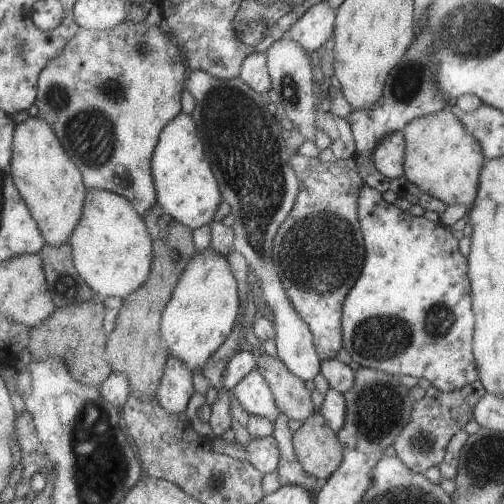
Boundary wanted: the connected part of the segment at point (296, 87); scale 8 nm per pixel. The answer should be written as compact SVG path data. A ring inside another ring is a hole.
M286 36L271 44L265 53L271 76L271 89L278 94L279 104L282 104L287 117L294 126L298 126L298 130L306 140L314 141L318 131L315 125L315 112L317 110L314 108L314 82L317 80L317 76L312 72L313 62L308 51L294 39Z

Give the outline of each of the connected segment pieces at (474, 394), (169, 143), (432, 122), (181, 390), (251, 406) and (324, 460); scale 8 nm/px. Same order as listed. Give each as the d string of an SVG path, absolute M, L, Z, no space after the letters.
M480 379L448 394L444 394L438 387L428 388L422 400L416 401L410 423L404 426L402 434L394 441L397 457L415 473L425 473L429 468L438 466L445 457L448 443L459 430L465 428L468 421L475 418L476 403L486 393Z
M178 114L162 129L151 158L151 167L157 202L174 220L192 230L213 221L222 201L221 190L191 114Z
M450 110L412 119L403 130L405 138L404 176L422 192L447 205L465 204L470 208L478 192L485 156L480 143Z
M169 354L156 392L157 399L164 410L175 415L185 414L188 401L195 392L192 374L192 370L180 359Z
M252 369L242 378L232 392L250 416L263 416L273 422L280 413L270 385L256 369Z
M318 410L293 432L293 445L304 470L320 482L342 464L342 443Z

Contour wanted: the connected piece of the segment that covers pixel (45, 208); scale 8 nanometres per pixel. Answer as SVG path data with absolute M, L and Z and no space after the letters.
M38 116L28 117L13 130L11 175L44 240L54 247L68 242L81 217L87 188L54 129Z

